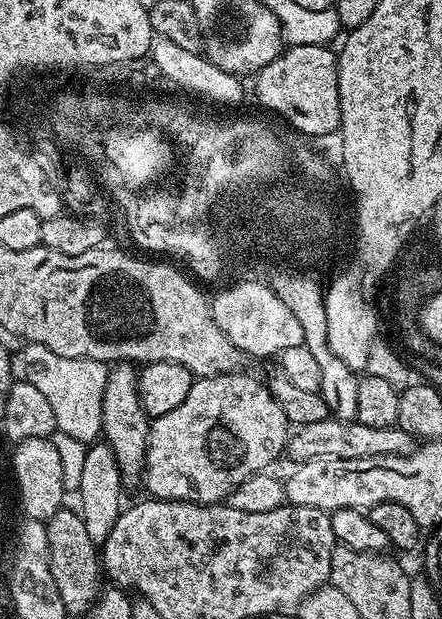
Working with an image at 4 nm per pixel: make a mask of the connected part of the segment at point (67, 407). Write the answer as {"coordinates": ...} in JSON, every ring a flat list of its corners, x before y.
{"coordinates":[[26,343,22,349,22,369,25,380,32,383,48,398,52,415,56,415,57,430,72,435,85,443,94,443,102,437,104,415,104,387,110,378,110,369,105,361,70,359,56,355,40,343]]}

